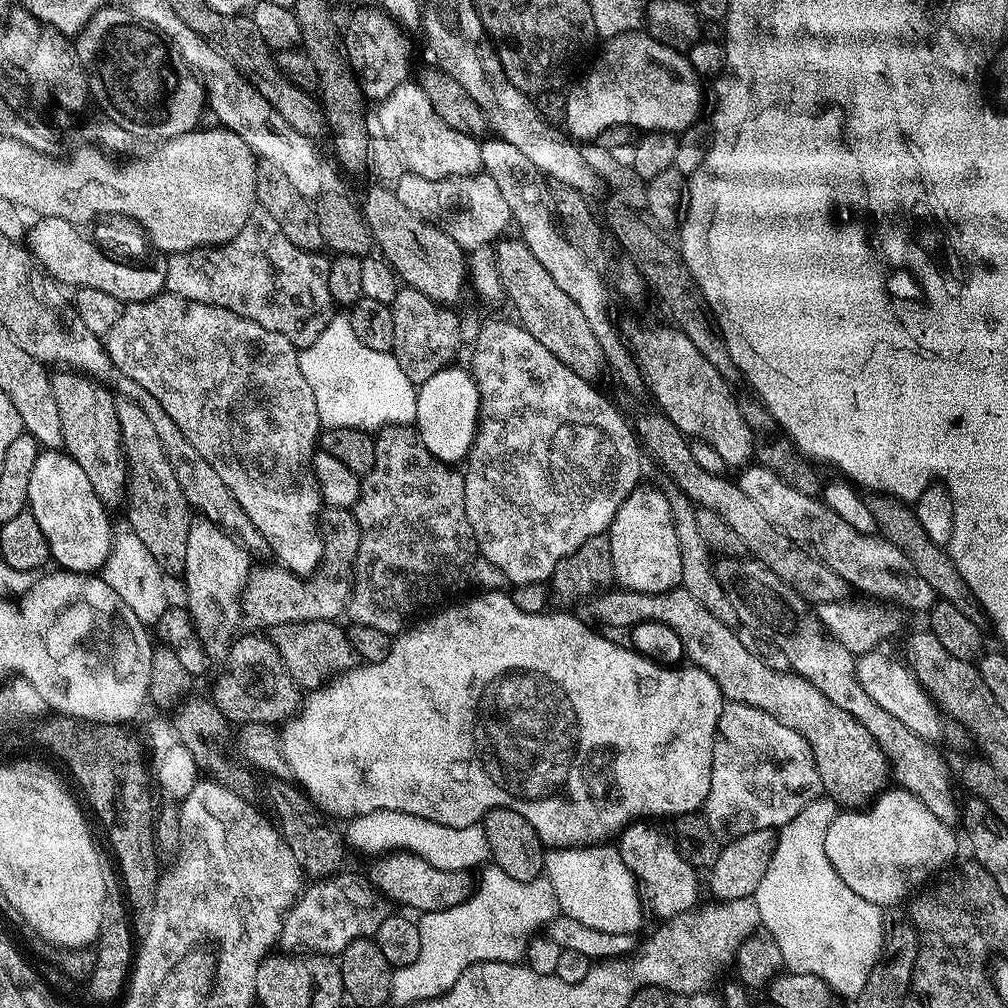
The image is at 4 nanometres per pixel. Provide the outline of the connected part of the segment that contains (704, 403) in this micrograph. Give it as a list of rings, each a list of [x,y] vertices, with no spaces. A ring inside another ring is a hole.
[[[671,326],[636,328],[632,337],[627,337],[626,344],[632,353],[632,359],[636,361],[643,387],[648,387],[649,394],[656,399],[655,407],[663,412],[666,418],[670,418],[670,422],[674,422],[674,426],[678,426],[678,430],[683,432],[685,437],[714,446],[714,450],[722,454],[724,463],[728,466],[744,466],[753,459],[752,431],[742,418],[737,397],[732,397],[732,392],[728,389],[729,381],[700,353],[698,346],[694,346],[694,342],[686,338],[686,334]]]

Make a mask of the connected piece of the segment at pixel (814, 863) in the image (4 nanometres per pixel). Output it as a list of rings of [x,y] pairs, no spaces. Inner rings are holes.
[[[821,798],[798,810],[779,828],[772,861],[766,878],[758,882],[754,901],[763,931],[778,942],[787,971],[812,974],[828,984],[837,997],[855,998],[881,959],[886,923],[881,905],[858,898],[838,878],[826,854],[826,830],[837,811],[836,801]]]

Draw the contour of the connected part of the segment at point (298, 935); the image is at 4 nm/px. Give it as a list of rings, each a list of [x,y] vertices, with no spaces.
[[[344,875],[317,879],[301,891],[280,928],[278,944],[285,953],[336,958],[350,942],[375,937],[386,915],[385,909],[380,909],[381,901],[371,891],[368,893],[358,881]]]

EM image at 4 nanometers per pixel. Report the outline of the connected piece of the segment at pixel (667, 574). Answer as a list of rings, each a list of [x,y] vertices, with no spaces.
[[[638,486],[626,502],[618,506],[618,514],[614,514],[606,535],[610,542],[610,558],[614,558],[615,583],[635,592],[658,594],[681,587],[682,554],[669,493],[644,487]]]

